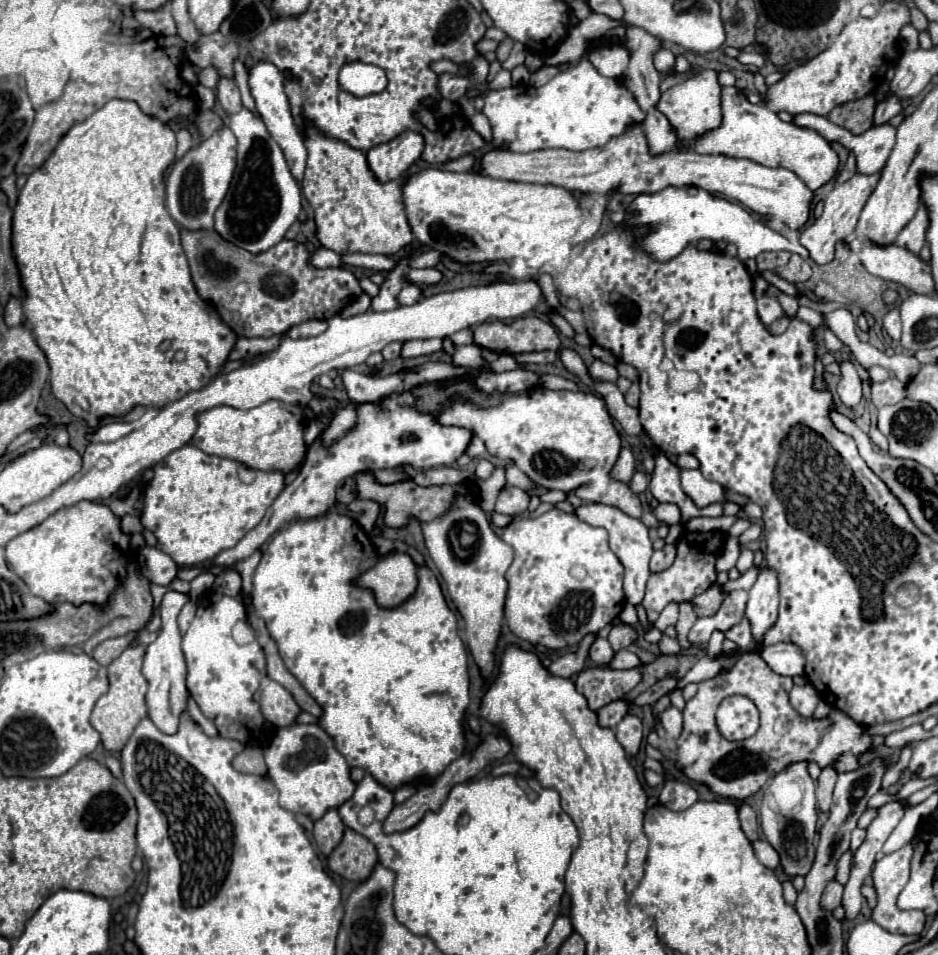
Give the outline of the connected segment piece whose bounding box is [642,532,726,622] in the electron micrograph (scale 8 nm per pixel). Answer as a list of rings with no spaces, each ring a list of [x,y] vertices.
[[[686,532],[686,536],[676,544],[678,546],[678,556],[674,560],[674,564],[658,574],[652,574],[648,580],[648,588],[646,588],[646,596],[642,606],[648,612],[648,620],[656,622],[658,614],[662,612],[662,608],[670,602],[690,602],[694,596],[702,594],[704,590],[708,590],[714,580],[716,580],[716,570],[714,570],[714,562],[716,562],[716,554],[720,552],[722,544],[726,540],[726,534],[722,532],[710,532],[706,534],[698,534],[698,532]]]

